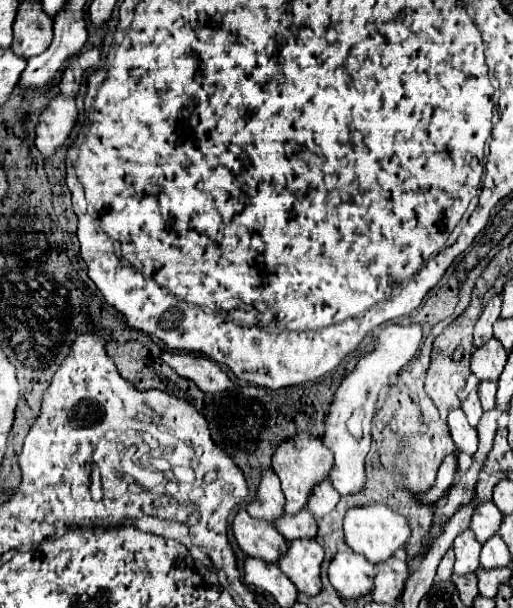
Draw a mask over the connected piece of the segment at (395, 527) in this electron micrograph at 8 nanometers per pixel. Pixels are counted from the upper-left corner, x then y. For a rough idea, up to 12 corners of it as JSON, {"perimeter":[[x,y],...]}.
{"perimeter":[[386,505],[350,509],[346,545],[380,565],[404,549],[408,521]]}

